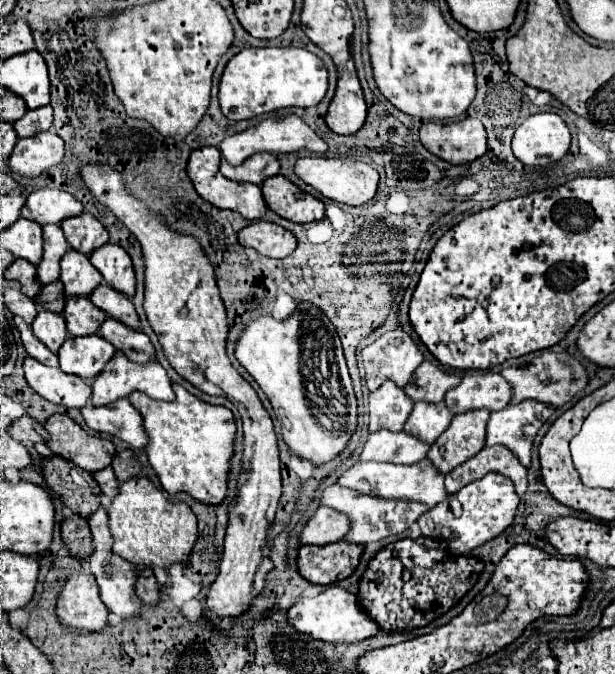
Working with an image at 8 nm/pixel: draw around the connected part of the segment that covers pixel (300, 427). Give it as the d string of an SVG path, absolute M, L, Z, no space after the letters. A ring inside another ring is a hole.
M298 303L296 313L284 321L276 321L274 317L258 317L256 321L250 321L236 343L236 359L270 399L272 409L282 425L282 437L292 455L314 465L324 465L346 449L358 425L358 405L344 361L340 337L334 325L318 307L310 303Z

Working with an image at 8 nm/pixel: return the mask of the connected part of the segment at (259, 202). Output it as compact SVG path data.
M202 147L192 151L188 159L188 177L194 183L194 189L198 191L198 195L218 209L238 211L244 219L250 219L250 221L260 219L266 213L266 203L264 203L260 187L252 183L236 183L222 177L218 171L218 165L220 165L220 151L216 147Z

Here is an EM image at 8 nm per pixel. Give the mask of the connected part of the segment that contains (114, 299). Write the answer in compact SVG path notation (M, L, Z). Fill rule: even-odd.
M100 285L90 295L90 301L98 309L102 309L104 313L108 313L110 317L122 321L126 327L132 327L132 329L138 329L140 327L140 321L138 321L138 315L134 311L132 301L126 295L120 295L116 289L112 289L108 285Z

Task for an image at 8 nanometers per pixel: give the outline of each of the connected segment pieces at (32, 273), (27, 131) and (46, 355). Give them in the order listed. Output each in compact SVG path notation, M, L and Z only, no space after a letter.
M16 259L16 261L8 267L8 271L6 271L4 277L18 281L18 283L22 285L22 291L24 291L28 297L32 297L32 299L42 291L42 283L40 283L40 279L38 279L38 275L36 275L36 267L34 267L32 263L28 263L26 259Z
M44 105L38 109L28 109L22 119L14 123L18 137L32 137L40 131L48 131L52 127L52 107Z
M16 317L14 321L16 321L16 327L18 327L20 337L22 337L22 345L24 345L24 349L28 351L28 355L34 357L36 361L48 365L48 367L58 367L58 357L56 357L56 353L52 353L42 341L38 341L38 339L34 337L30 325L26 325L24 319L20 319L20 317Z

